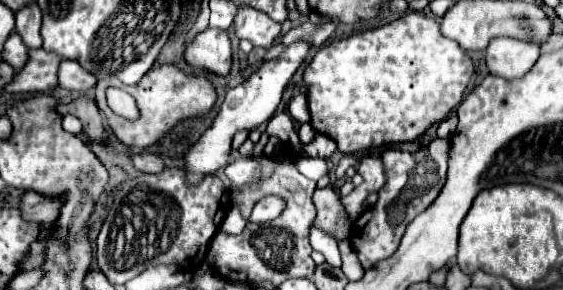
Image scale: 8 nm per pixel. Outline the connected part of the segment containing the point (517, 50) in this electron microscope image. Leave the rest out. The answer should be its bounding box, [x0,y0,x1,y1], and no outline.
[486,37,540,77]

